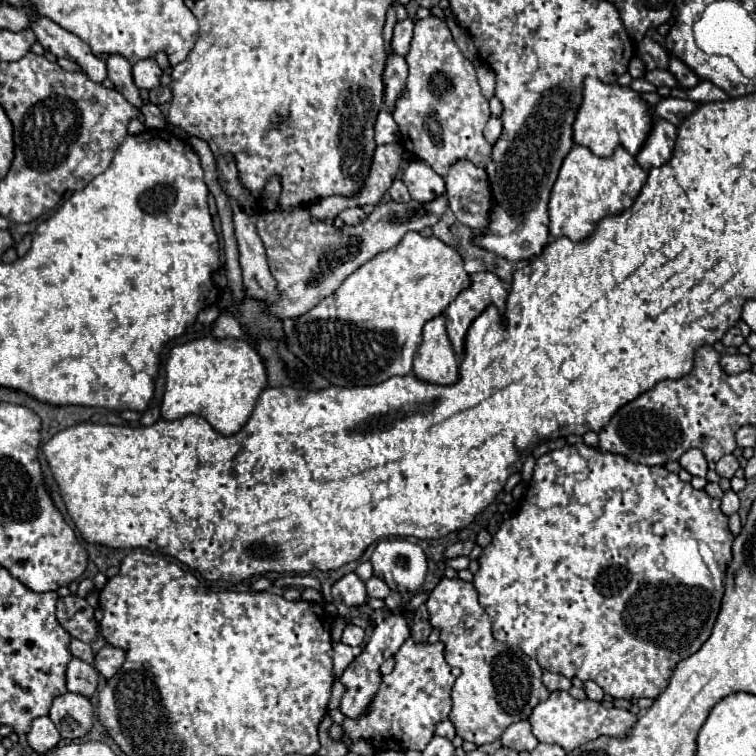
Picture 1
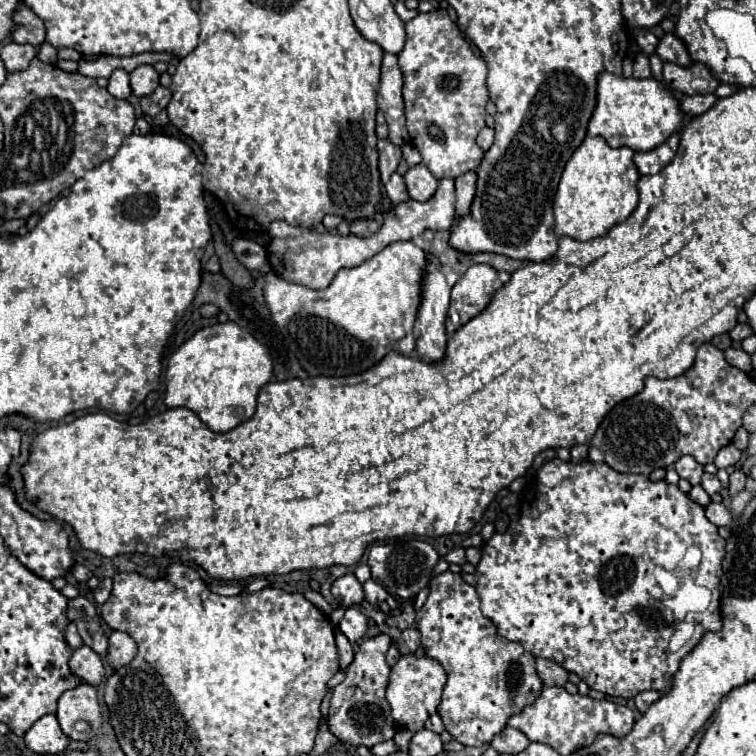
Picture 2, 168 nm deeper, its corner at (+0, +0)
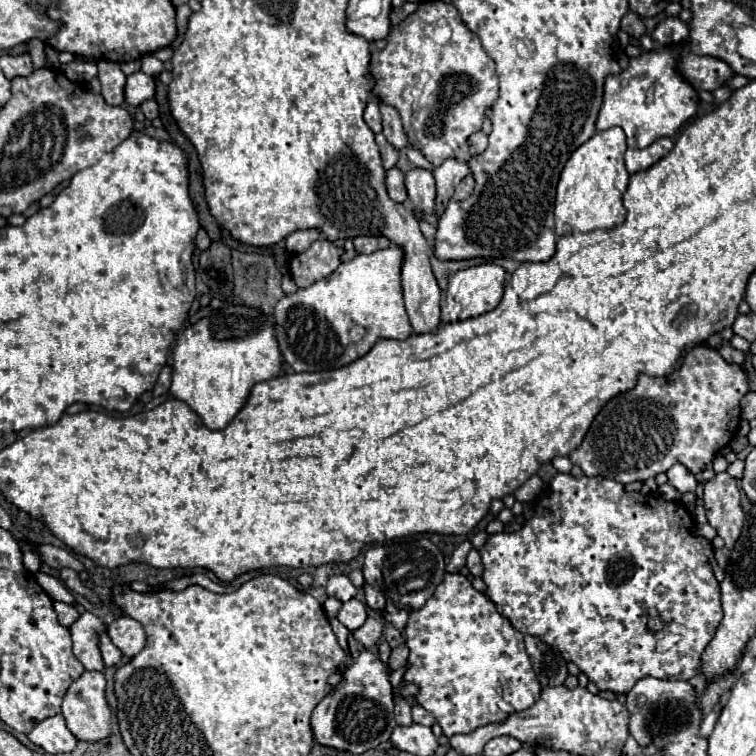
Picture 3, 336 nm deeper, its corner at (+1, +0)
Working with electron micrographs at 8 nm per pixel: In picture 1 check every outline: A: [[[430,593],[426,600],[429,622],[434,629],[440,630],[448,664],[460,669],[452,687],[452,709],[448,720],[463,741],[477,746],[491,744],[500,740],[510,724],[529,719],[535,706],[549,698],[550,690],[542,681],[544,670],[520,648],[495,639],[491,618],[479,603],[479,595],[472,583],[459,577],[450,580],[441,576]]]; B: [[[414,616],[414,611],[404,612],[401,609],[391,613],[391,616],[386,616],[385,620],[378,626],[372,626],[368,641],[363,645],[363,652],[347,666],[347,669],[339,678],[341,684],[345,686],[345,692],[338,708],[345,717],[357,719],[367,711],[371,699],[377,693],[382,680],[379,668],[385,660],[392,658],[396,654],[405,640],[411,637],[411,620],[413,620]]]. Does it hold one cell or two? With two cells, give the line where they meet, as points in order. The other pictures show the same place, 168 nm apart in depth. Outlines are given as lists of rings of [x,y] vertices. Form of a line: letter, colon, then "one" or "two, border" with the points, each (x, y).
A: one
B: one

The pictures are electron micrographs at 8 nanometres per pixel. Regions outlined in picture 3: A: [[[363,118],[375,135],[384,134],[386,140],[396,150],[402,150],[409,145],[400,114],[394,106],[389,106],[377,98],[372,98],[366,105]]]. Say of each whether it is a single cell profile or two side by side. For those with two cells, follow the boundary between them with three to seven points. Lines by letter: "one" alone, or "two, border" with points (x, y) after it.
A: two, border (379, 101), (378, 109), (381, 116), (381, 132)

